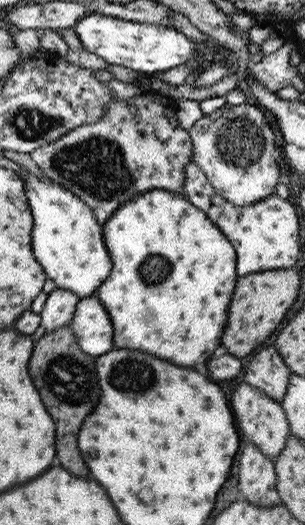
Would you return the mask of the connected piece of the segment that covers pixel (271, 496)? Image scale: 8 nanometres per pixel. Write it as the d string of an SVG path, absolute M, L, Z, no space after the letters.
M247 441L238 459L238 489L244 499L260 507L280 504L275 477L273 461Z

